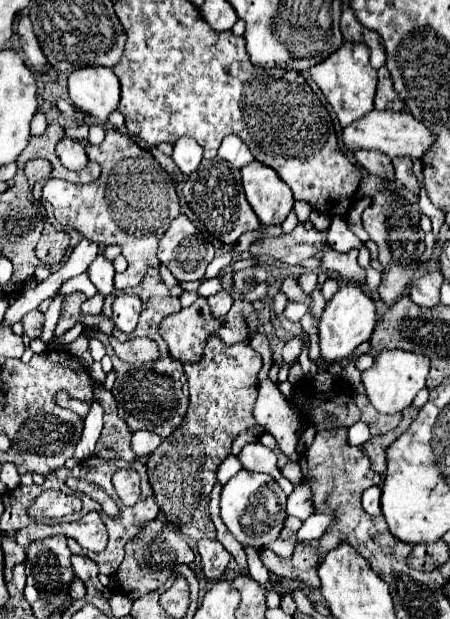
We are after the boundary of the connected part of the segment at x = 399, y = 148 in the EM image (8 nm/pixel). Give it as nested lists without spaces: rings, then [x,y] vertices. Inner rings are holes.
[[[373,109],[371,113],[367,113],[365,117],[353,121],[351,125],[347,125],[343,129],[343,143],[349,151],[357,151],[357,149],[375,149],[381,151],[385,155],[393,157],[415,157],[421,159],[421,155],[425,153],[425,149],[431,147],[433,143],[433,133],[419,123],[411,113],[397,113],[397,111],[377,111]]]

